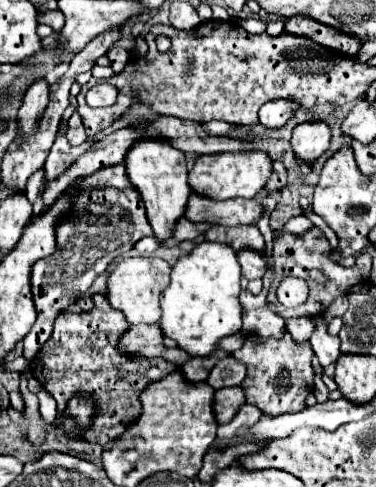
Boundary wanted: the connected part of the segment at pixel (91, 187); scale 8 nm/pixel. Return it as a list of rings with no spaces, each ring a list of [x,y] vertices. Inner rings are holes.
[[[110,165],[84,177],[70,191],[72,203],[66,223],[56,229],[58,247],[52,255],[40,259],[32,265],[32,299],[36,305],[36,323],[28,337],[24,337],[24,357],[34,359],[38,349],[50,339],[54,319],[58,313],[66,311],[78,297],[82,297],[92,281],[106,271],[106,267],[130,251],[142,237],[152,235],[150,223],[144,213],[144,203],[138,189],[132,185],[126,173],[126,165]],[[82,229],[82,231],[80,231]],[[86,229],[86,231],[84,231]]]

